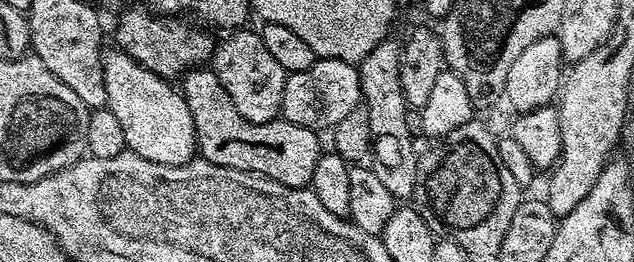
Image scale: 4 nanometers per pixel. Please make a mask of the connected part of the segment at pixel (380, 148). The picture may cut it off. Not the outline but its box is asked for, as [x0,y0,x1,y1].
[358,36,420,198]

